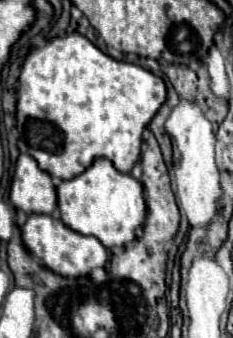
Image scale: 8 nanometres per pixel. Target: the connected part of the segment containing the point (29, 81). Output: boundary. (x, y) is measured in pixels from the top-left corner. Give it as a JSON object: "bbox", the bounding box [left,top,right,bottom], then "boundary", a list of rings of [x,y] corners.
{"bbox":[16,32,166,180],"boundary":[[[72,32],[64,38],[54,38],[48,46],[36,48],[26,56],[18,86],[16,122],[28,142],[30,156],[52,176],[70,180],[82,174],[96,158],[108,158],[114,162],[116,170],[128,174],[140,158],[142,132],[164,102],[166,84],[162,78],[136,64],[110,58],[86,36]]]}

